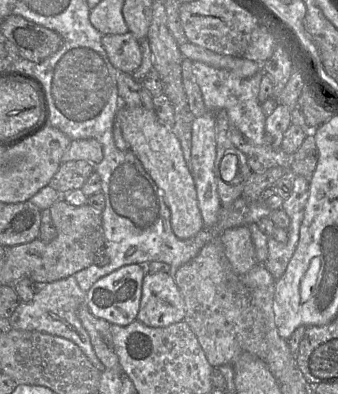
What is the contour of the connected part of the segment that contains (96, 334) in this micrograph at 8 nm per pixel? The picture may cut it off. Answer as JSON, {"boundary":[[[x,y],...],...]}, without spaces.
{"boundary":[[[87,303],[80,305],[78,317],[88,332],[93,349],[104,367],[122,374],[119,358],[113,347],[111,324],[104,319],[95,317],[90,312]]]}

